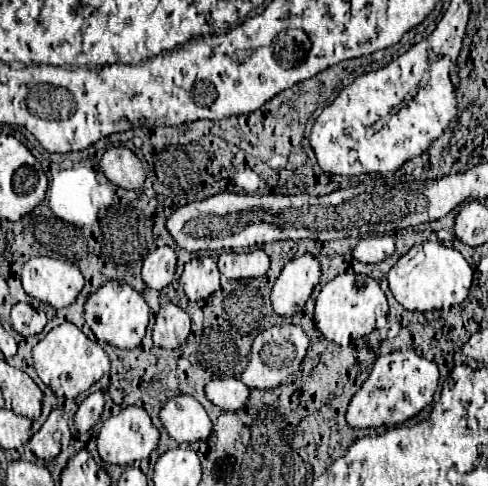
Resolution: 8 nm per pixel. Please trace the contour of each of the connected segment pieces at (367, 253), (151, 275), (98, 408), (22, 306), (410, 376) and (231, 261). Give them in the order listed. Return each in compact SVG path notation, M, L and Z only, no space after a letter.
M374 236L374 238L360 240L352 254L358 262L376 264L376 262L382 262L384 258L392 256L394 250L396 250L396 246L394 246L394 240L390 236Z
M158 246L150 252L142 266L142 280L148 288L166 288L176 272L176 252L170 246Z
M94 392L90 394L80 406L78 406L78 412L74 416L74 426L78 432L88 432L98 420L100 420L100 414L104 410L104 396L102 392Z
M18 302L12 308L10 322L14 332L20 336L30 336L30 334L40 334L42 328L46 326L46 314L40 308L34 308L28 302Z
M414 350L380 356L368 380L350 400L346 420L350 428L356 428L356 430L402 424L408 418L422 412L422 408L426 408L432 402L436 388L438 388L438 366L418 356Z
M254 250L248 254L224 252L218 256L218 268L230 280L262 278L270 268L270 258L264 250Z

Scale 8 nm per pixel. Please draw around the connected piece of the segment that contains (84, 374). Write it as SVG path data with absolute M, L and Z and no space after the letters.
M68 322L52 328L34 346L32 358L40 380L48 388L52 388L56 396L64 396L64 398L76 398L78 394L86 392L94 382L98 382L102 376L110 372L110 360L108 360L108 354L102 350L102 346L90 340L80 328Z

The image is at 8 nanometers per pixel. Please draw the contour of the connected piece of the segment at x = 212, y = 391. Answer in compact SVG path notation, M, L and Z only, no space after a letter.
M216 378L206 386L206 398L222 410L240 410L246 406L250 388L238 378Z

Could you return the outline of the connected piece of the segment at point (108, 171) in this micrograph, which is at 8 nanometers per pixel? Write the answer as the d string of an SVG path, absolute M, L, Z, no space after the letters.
M124 146L106 150L100 160L100 170L112 184L126 190L138 190L146 180L146 170L142 162L132 150Z

